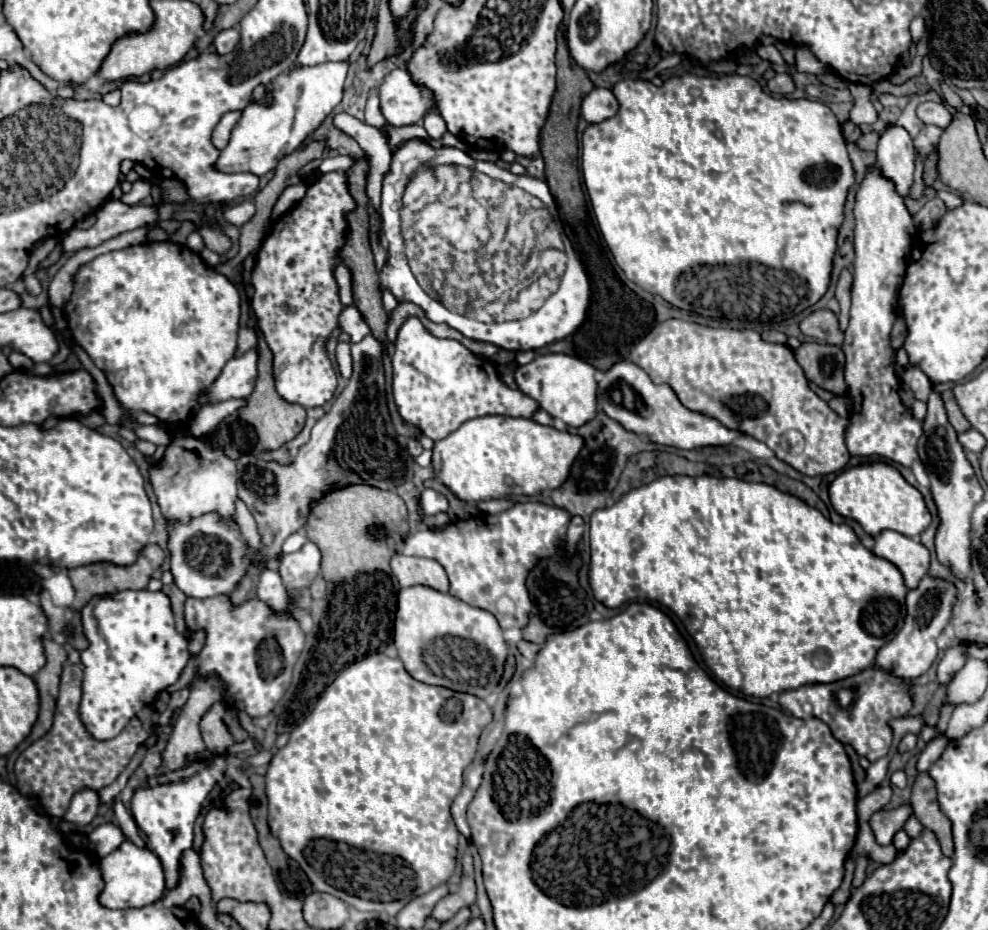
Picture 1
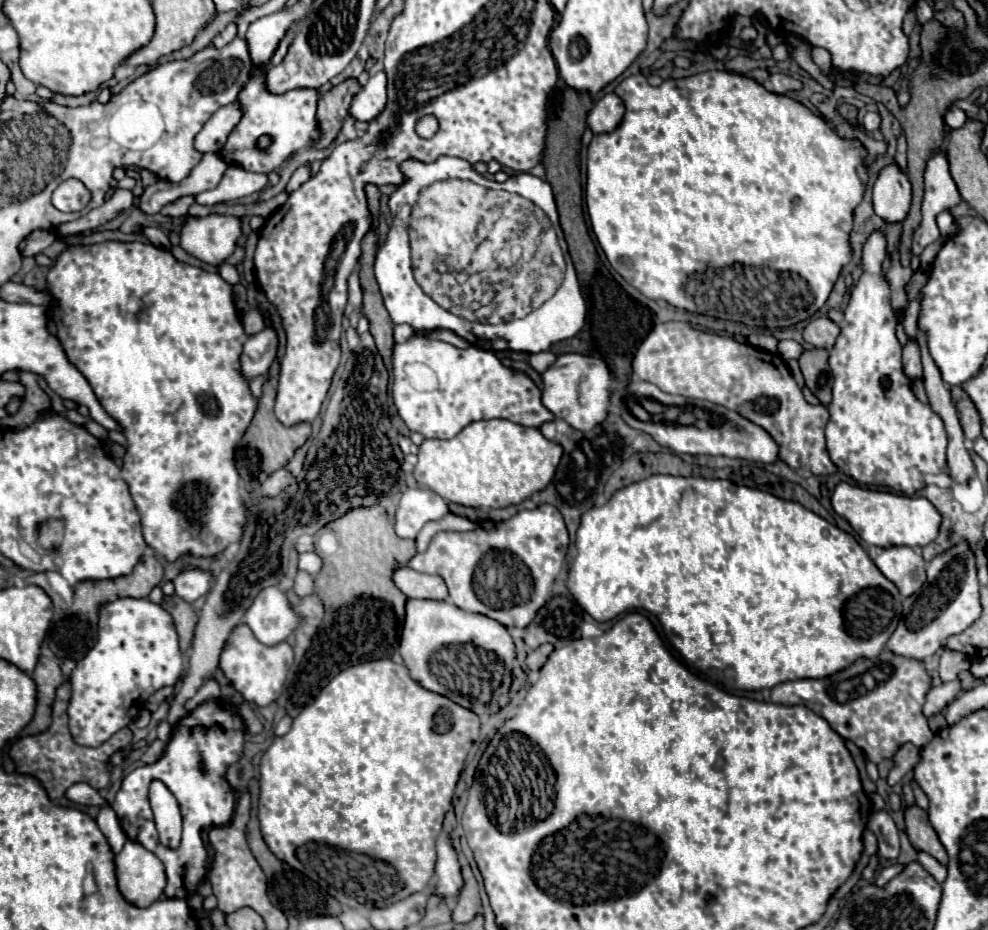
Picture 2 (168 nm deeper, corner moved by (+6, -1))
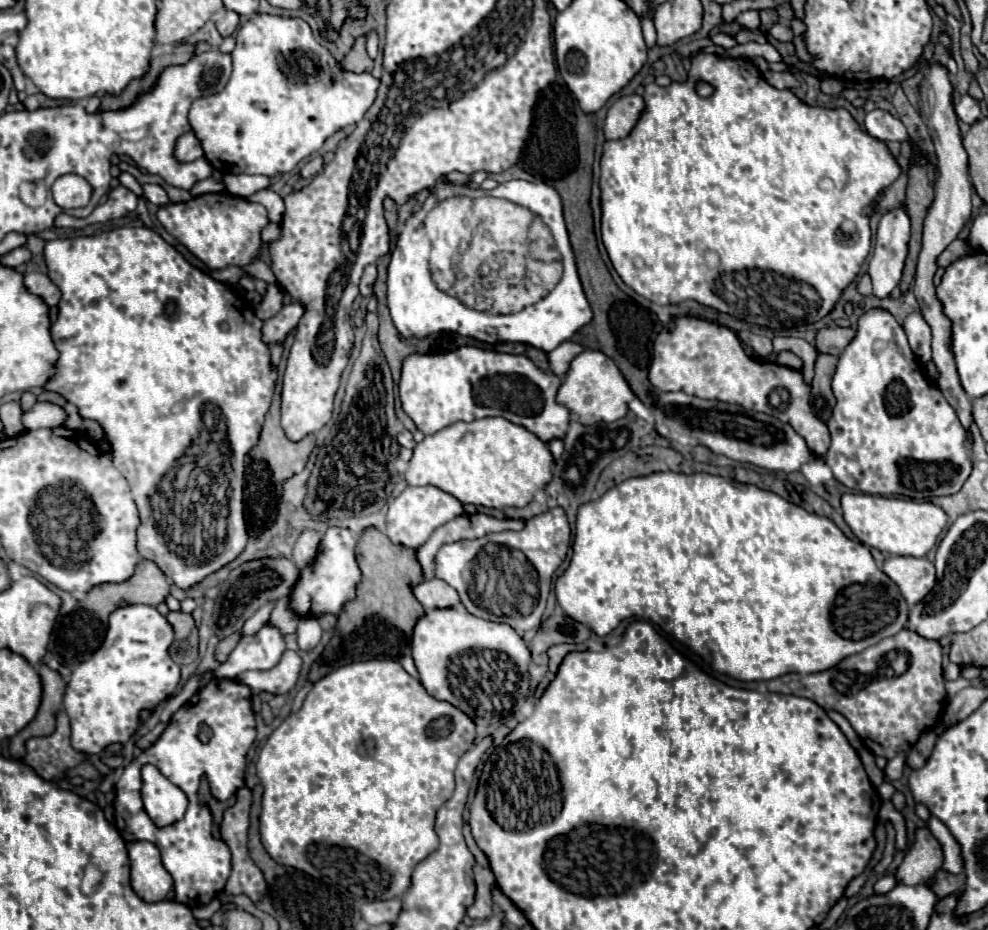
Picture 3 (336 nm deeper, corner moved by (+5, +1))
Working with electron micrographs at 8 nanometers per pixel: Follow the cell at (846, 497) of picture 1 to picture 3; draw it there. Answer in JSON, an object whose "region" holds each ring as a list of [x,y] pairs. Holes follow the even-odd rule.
{"region":[[[845,494],[841,498],[843,518],[853,530],[853,534],[867,546],[877,548],[885,554],[897,556],[915,556],[923,558],[939,540],[947,514],[925,500],[909,500],[909,498],[885,498],[871,494]]]}

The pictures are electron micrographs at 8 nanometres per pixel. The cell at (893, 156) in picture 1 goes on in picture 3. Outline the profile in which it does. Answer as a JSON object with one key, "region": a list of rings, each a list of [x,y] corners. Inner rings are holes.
{"region":[[[891,210],[883,216],[877,230],[877,244],[867,274],[873,280],[873,294],[887,298],[899,286],[903,262],[907,258],[909,216],[905,210]]]}

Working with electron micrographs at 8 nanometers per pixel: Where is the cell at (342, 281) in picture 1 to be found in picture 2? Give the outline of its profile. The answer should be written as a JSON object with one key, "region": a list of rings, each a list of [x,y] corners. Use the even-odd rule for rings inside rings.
{"region":[[[354,270],[348,278],[348,304],[346,304],[346,316],[350,316],[354,310],[358,310],[362,304],[362,290],[358,282],[358,270]]]}

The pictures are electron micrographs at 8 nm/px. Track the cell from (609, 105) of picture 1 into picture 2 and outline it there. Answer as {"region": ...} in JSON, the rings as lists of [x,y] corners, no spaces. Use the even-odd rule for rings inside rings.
{"region":[[[604,94],[600,100],[596,100],[592,110],[588,112],[586,122],[594,134],[602,134],[612,132],[620,124],[622,116],[624,116],[624,104],[620,102],[620,98],[616,94]]]}

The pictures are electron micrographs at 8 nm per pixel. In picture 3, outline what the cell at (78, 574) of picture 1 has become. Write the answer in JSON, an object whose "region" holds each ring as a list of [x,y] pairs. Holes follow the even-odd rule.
{"region":[[[141,560],[137,564],[135,574],[125,584],[101,584],[87,592],[87,598],[77,604],[77,608],[61,618],[59,628],[59,640],[57,640],[57,652],[61,654],[63,664],[79,664],[83,660],[89,660],[95,650],[103,644],[105,632],[107,632],[107,620],[113,610],[117,610],[123,604],[149,604],[157,606],[165,602],[169,596],[169,582],[165,580],[165,574],[153,564],[151,560]]]}

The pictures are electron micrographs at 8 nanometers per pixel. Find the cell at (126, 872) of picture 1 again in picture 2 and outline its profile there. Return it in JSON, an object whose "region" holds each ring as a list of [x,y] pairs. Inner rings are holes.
{"region":[[[128,840],[114,858],[118,890],[126,902],[146,908],[160,898],[166,886],[162,862],[140,842]]]}

